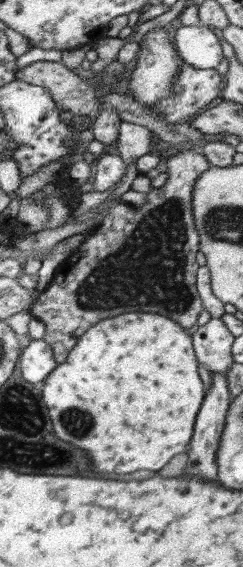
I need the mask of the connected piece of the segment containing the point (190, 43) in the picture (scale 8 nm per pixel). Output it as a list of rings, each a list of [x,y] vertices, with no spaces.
[[[200,24],[177,28],[173,44],[181,62],[196,69],[213,69],[225,56],[215,34]]]

